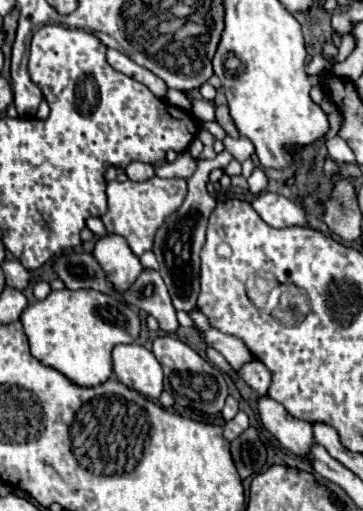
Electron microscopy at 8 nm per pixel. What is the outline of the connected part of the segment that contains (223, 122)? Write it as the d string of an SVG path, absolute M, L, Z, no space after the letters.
M216 106L216 122L228 132L228 136L232 136L232 138L240 136L238 128L234 126L234 120L228 114L228 106Z

